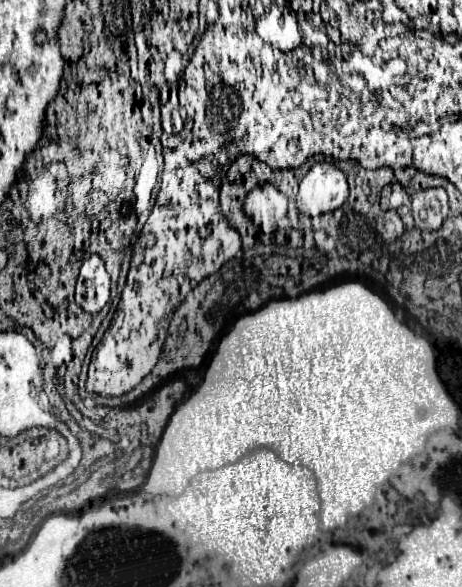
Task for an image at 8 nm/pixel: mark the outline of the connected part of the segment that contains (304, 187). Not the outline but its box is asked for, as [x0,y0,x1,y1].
[297,163,349,217]

